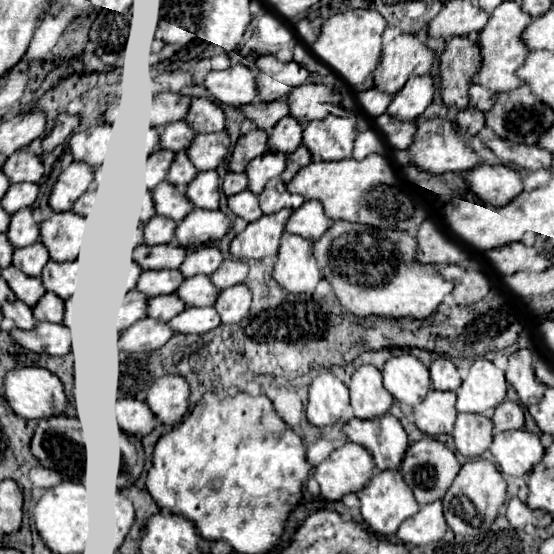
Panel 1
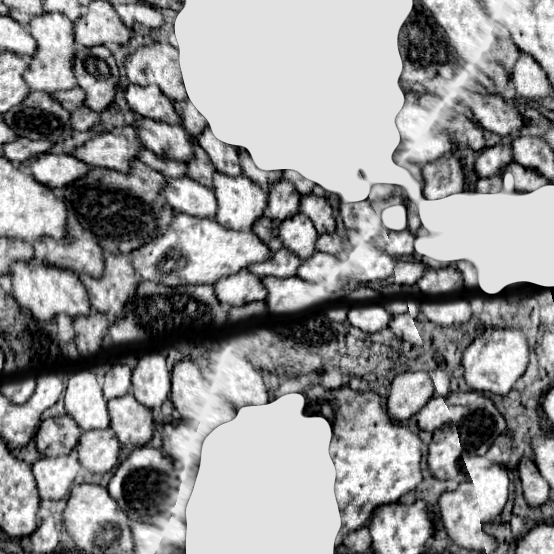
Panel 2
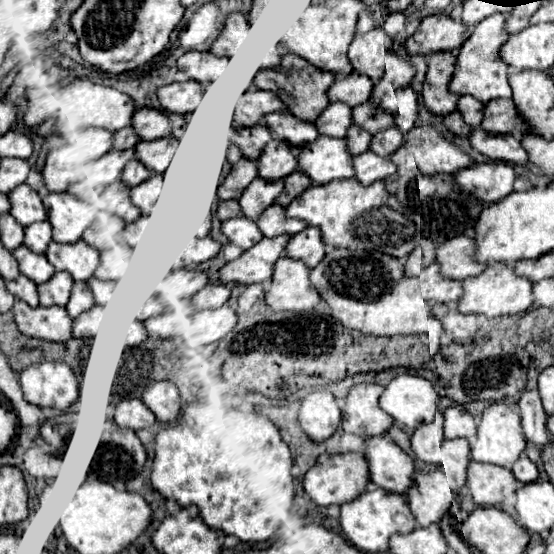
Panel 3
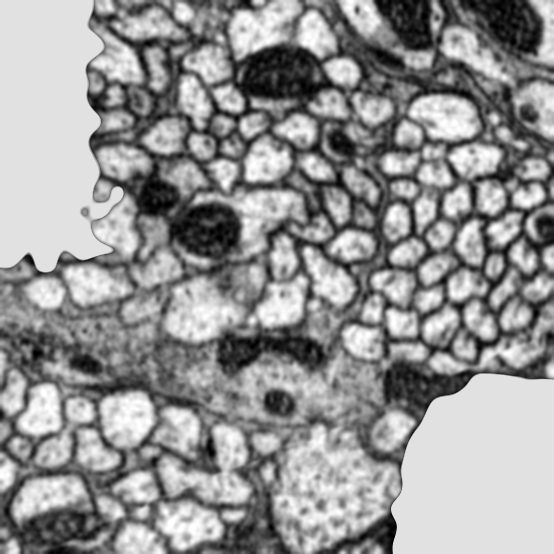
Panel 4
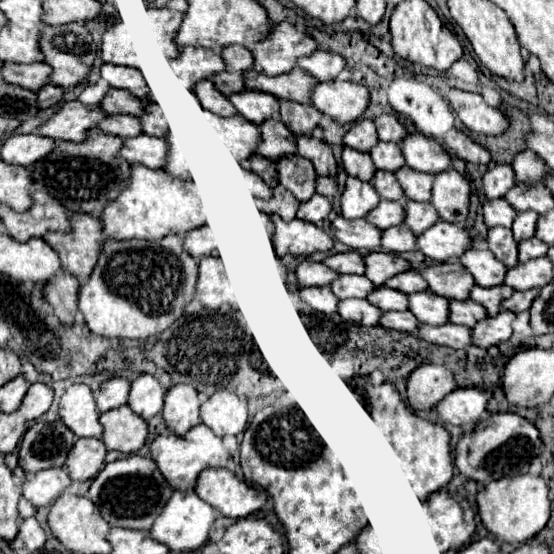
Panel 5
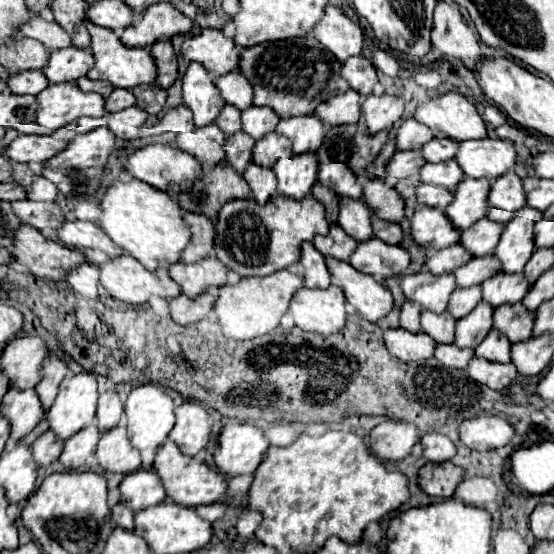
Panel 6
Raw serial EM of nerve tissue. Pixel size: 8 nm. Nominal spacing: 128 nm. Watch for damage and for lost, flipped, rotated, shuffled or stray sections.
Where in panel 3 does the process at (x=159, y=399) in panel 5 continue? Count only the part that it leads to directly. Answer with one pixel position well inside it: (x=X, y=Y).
(x=410, y=399)

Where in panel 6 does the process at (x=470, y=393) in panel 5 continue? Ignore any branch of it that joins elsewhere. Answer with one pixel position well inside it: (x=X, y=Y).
(x=438, y=448)

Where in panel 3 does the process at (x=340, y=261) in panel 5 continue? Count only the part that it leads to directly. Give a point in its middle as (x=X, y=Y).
(x=180, y=284)

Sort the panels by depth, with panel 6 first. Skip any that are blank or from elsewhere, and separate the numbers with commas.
6, 4, 3, 1, 2, 5

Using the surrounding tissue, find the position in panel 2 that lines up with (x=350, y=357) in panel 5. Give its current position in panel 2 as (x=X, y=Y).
(x=344, y=361)

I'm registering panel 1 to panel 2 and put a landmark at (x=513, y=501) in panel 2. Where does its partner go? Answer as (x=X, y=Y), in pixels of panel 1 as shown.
(x=24, y=525)

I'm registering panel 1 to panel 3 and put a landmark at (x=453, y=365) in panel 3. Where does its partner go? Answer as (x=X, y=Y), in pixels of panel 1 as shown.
(x=447, y=326)

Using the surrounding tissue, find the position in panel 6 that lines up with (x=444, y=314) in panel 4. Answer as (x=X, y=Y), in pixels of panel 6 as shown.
(x=468, y=318)

